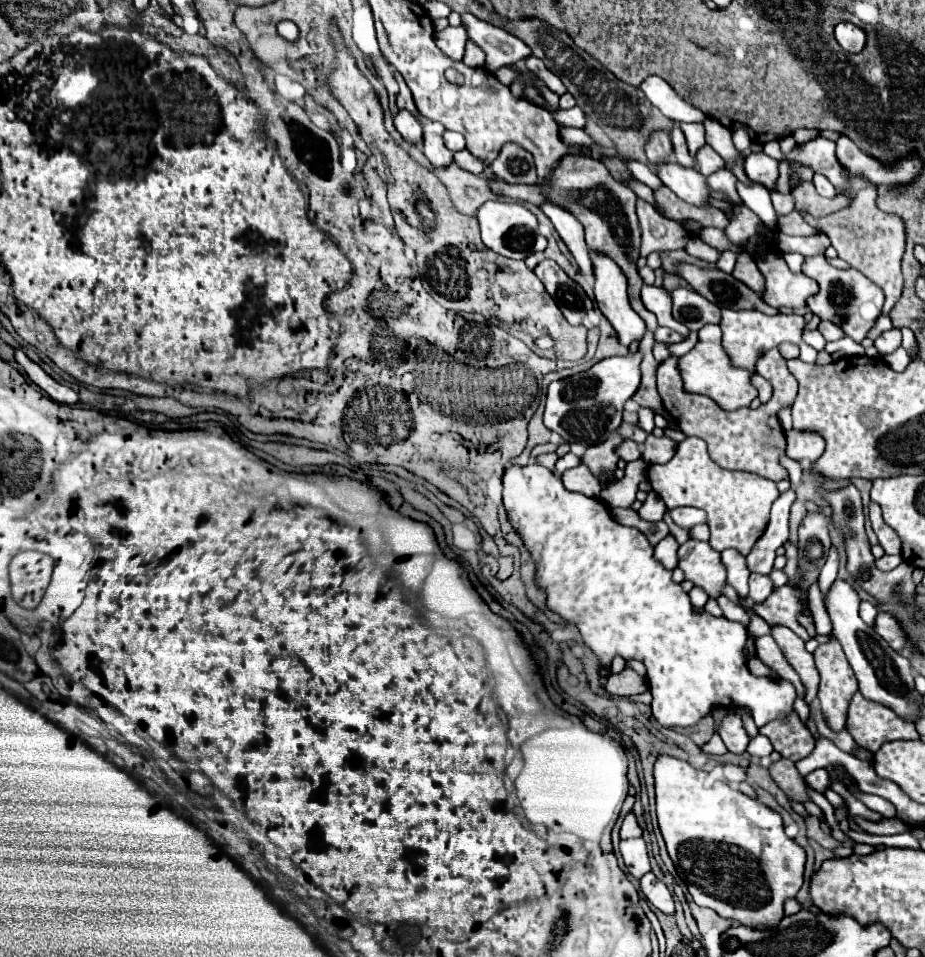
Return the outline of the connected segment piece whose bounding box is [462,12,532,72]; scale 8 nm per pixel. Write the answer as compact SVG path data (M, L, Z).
M462 14L462 26L468 38L486 54L486 70L496 72L502 66L512 66L532 56L532 50L504 28L492 26L472 14Z

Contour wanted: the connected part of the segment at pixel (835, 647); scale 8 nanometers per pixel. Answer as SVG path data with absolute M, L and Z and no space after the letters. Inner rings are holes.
M830 636L830 642L820 644L814 652L814 660L820 672L818 700L822 704L822 716L832 732L840 732L846 722L850 698L858 690L858 682L836 638Z

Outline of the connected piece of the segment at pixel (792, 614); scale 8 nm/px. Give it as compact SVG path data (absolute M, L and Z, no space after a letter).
M806 571L804 580L796 588L786 583L782 588L774 590L764 604L754 604L756 614L762 616L768 622L768 626L786 626L806 642L810 636L806 628L798 624L802 602L798 602L800 598L796 596L806 597L808 588L818 579L818 576L815 571Z

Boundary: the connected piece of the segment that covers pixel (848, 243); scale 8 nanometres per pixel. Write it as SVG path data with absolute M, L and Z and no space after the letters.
M868 186L860 190L850 208L844 208L840 212L822 218L812 218L812 216L804 216L804 218L810 226L822 230L832 240L832 246L838 250L838 256L842 260L846 260L852 268L860 270L866 278L870 278L874 284L878 284L884 290L886 294L884 314L888 314L902 294L904 278L900 272L900 260L904 254L906 234L904 234L904 222L898 216L878 210L876 188Z

